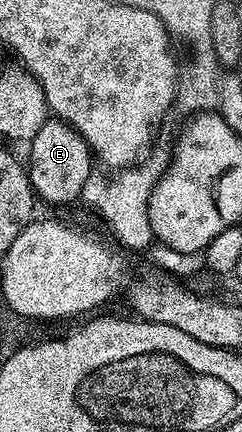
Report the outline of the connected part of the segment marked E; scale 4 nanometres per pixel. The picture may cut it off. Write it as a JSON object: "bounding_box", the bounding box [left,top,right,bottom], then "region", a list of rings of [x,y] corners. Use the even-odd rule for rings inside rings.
{"bounding_box":[27,118,95,204],"region":[[[49,118],[43,126],[39,126],[33,139],[28,141],[27,148],[27,171],[34,193],[49,204],[77,204],[84,183],[94,175],[95,169],[95,157],[84,138],[64,120]]]}

